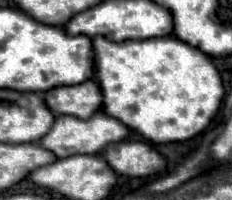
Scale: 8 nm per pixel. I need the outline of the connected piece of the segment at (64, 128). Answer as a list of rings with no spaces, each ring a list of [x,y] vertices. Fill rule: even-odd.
[[[96,111],[88,119],[78,119],[72,115],[58,115],[50,133],[40,139],[40,145],[44,149],[50,149],[56,157],[70,157],[70,155],[82,155],[82,153],[102,153],[108,143],[120,143],[128,135],[130,135],[130,129],[122,121],[110,117],[104,111]]]

